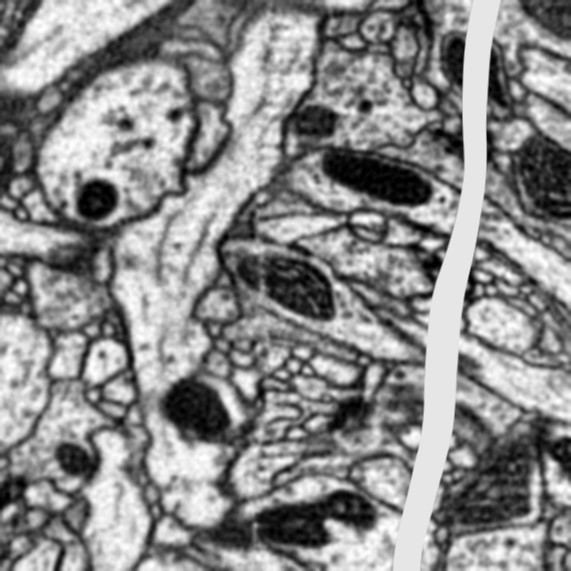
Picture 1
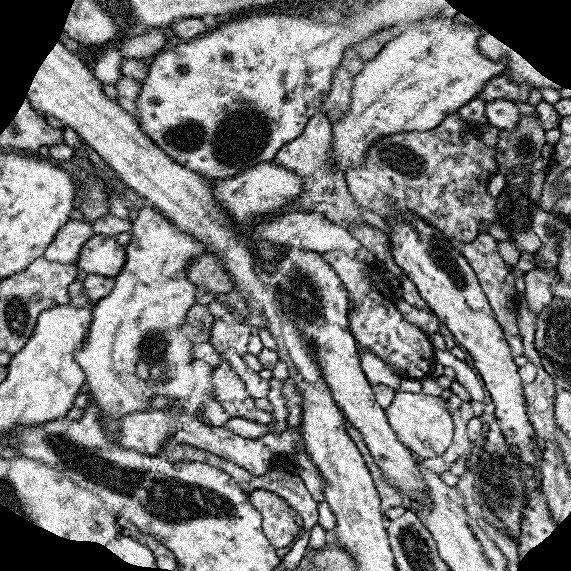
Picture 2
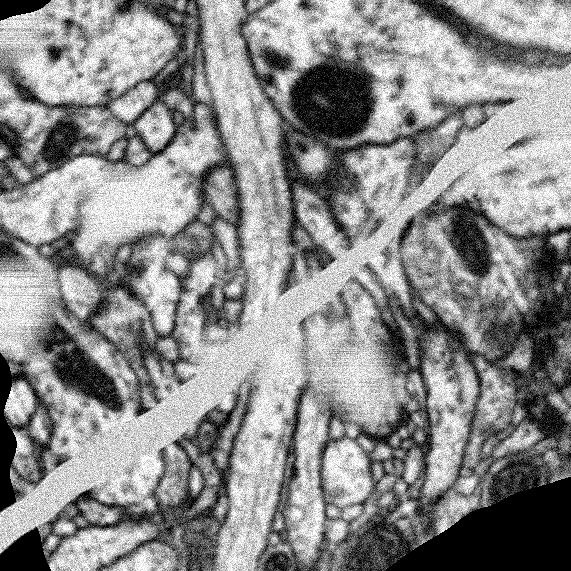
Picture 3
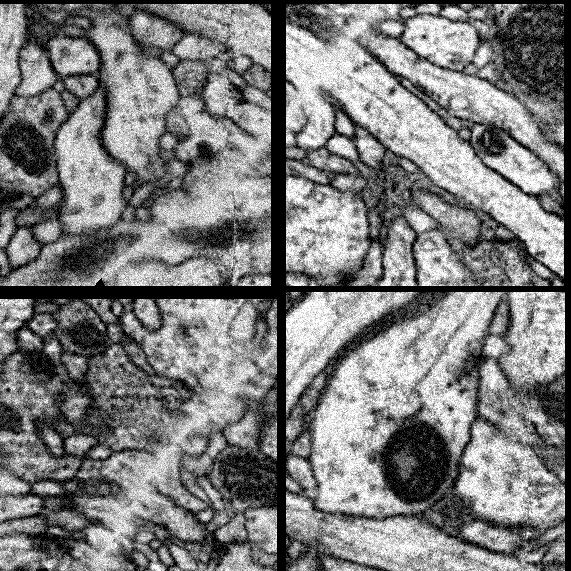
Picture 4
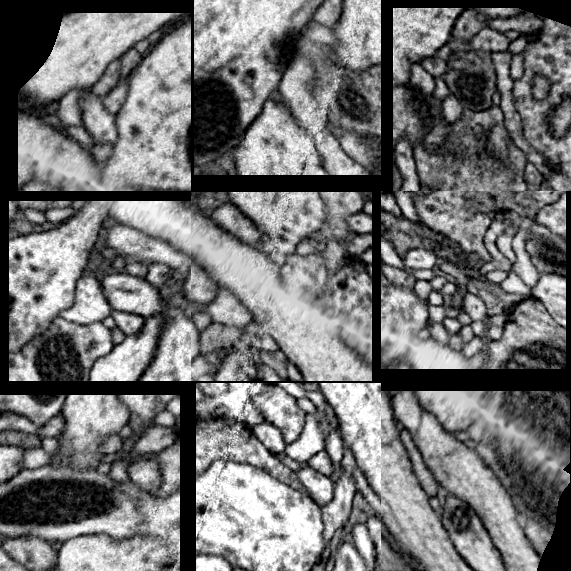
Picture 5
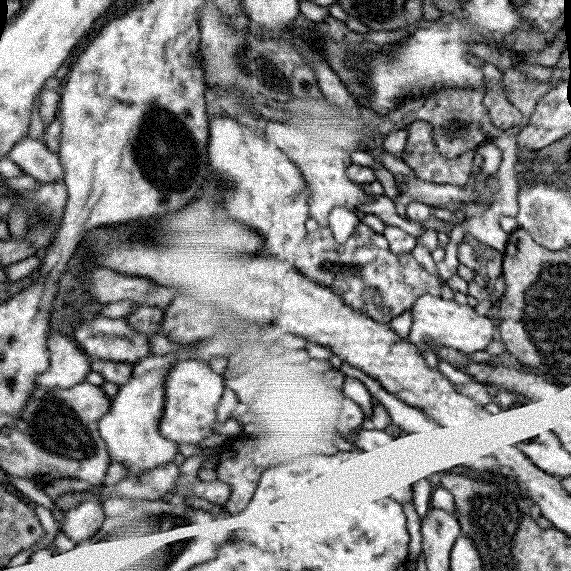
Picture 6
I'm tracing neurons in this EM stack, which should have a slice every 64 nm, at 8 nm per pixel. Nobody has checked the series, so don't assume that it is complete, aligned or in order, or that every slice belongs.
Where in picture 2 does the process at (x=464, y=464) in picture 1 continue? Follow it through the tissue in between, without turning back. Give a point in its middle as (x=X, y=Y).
(x=326, y=520)

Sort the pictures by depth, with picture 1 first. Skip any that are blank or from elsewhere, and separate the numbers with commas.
1, 2, 3, 4, 5, 6

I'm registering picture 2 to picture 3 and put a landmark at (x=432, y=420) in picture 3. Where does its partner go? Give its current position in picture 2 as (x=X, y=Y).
(x=455, y=329)

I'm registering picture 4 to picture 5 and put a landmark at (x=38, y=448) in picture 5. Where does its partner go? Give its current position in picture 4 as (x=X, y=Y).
(x=53, y=215)

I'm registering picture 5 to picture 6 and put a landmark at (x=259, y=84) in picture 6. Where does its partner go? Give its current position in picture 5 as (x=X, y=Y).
(x=331, y=98)

